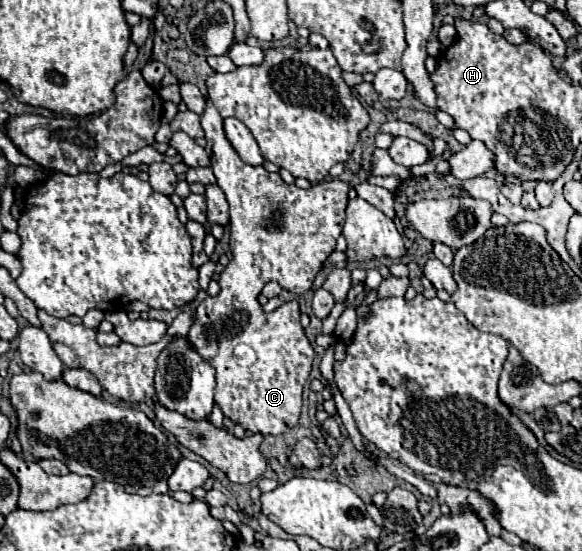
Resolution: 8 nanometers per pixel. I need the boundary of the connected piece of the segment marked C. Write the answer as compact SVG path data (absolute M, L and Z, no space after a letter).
M206 99L206 107L200 115L200 121L208 141L206 153L210 155L210 167L230 205L232 259L220 273L220 293L216 297L204 299L204 309L200 309L198 305L196 321L190 327L188 339L192 341L194 349L216 369L218 385L214 401L222 407L224 415L242 425L246 431L282 435L298 423L302 407L302 387L310 375L314 351L310 341L304 337L300 319L294 319L290 315L286 315L286 319L278 319L284 315L276 315L276 319L272 319L272 313L262 311L258 295L262 293L262 287L268 281L276 281L283 289L296 294L304 294L310 289L310 275L316 275L320 271L328 255L336 249L338 237L342 235L350 185L346 185L344 181L324 181L310 189L288 185L282 181L278 173L268 173L264 167L252 167L240 159L240 155L228 143L222 129L222 117L210 99Z

